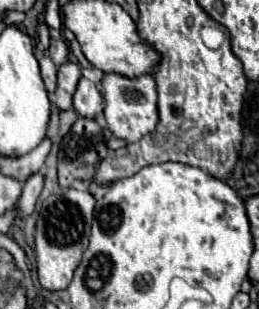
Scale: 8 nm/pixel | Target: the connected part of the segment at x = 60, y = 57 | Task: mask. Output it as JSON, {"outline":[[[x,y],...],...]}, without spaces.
{"outline":[[[52,40],[50,56],[52,56],[56,66],[62,66],[62,64],[66,64],[70,60],[70,48],[66,46],[64,40]]]}

